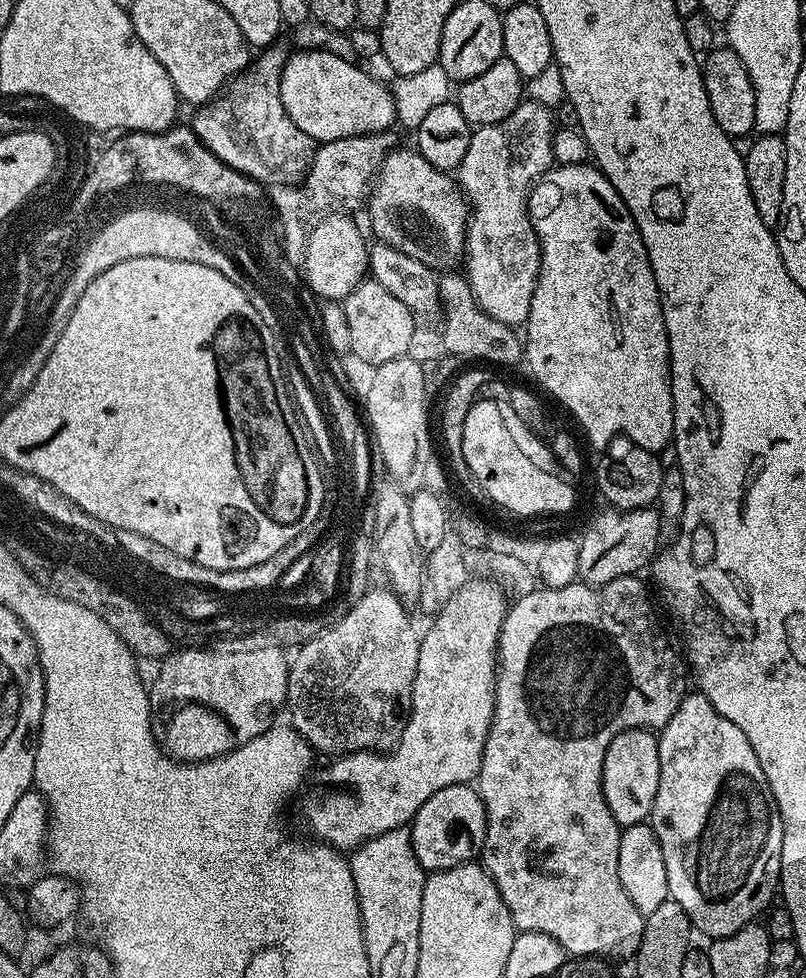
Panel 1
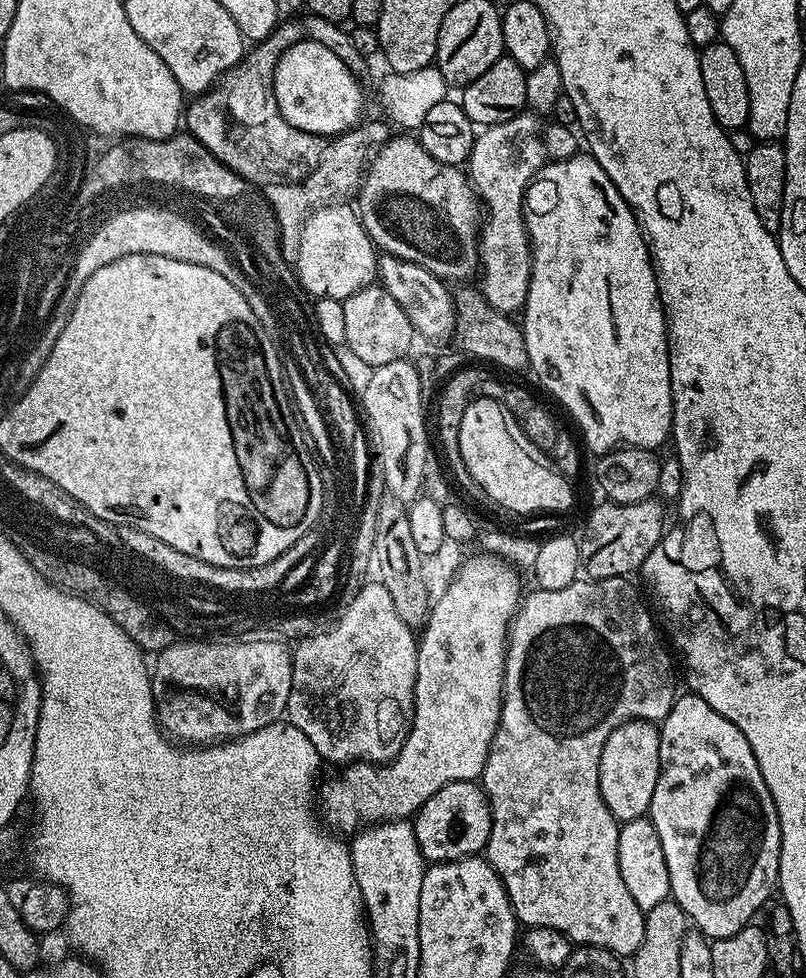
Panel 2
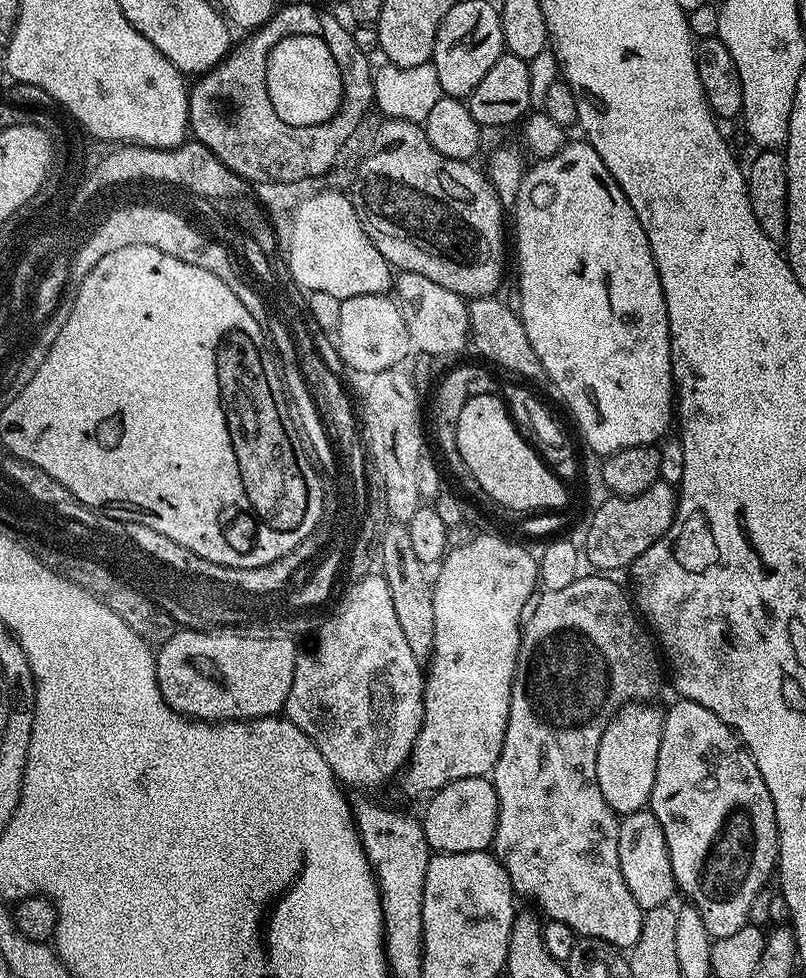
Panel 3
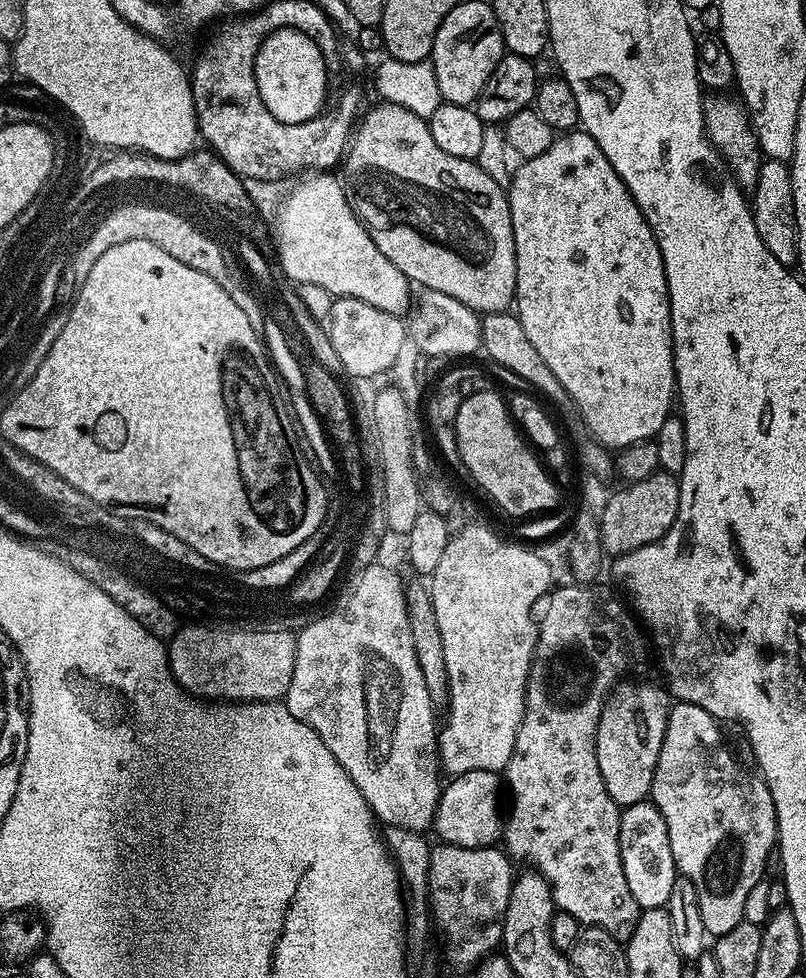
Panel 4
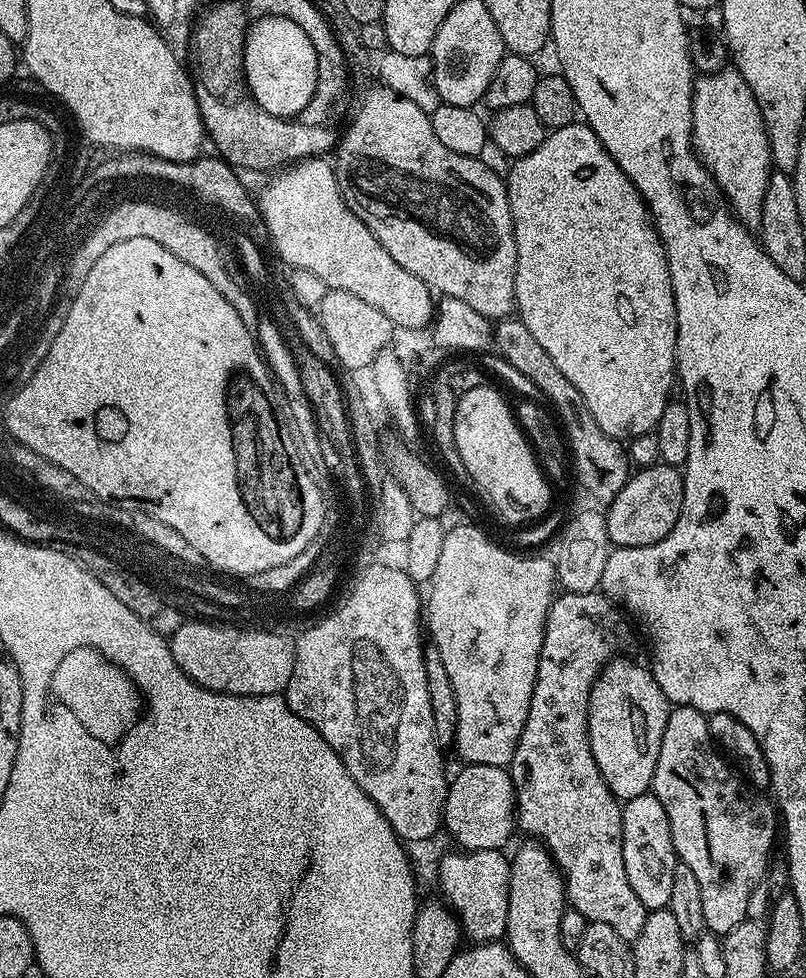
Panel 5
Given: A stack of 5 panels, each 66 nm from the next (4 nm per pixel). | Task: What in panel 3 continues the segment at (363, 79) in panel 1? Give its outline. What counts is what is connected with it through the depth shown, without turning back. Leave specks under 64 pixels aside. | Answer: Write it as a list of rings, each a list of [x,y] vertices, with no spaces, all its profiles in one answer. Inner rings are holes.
[[[320,35],[287,36],[272,47],[266,62],[266,90],[278,118],[296,127],[325,124],[339,110],[343,97],[338,63]]]

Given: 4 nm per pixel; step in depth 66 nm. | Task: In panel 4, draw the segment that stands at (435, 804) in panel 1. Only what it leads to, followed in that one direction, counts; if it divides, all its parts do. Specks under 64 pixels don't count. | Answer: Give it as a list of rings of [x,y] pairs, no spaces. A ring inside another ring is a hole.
[[[470,770],[461,776],[453,776],[443,785],[440,793],[440,801],[436,807],[436,819],[434,832],[445,844],[462,846],[463,848],[491,848],[501,839],[504,831],[505,817],[500,816],[500,788],[502,792],[502,780],[497,773],[490,770]]]

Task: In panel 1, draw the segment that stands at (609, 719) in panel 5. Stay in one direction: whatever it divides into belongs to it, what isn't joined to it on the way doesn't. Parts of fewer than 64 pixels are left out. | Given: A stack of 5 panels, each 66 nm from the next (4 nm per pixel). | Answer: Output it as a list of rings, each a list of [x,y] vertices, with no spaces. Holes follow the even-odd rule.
[[[627,728],[610,742],[602,766],[602,790],[617,824],[643,824],[652,815],[660,777],[660,742],[649,729]]]

